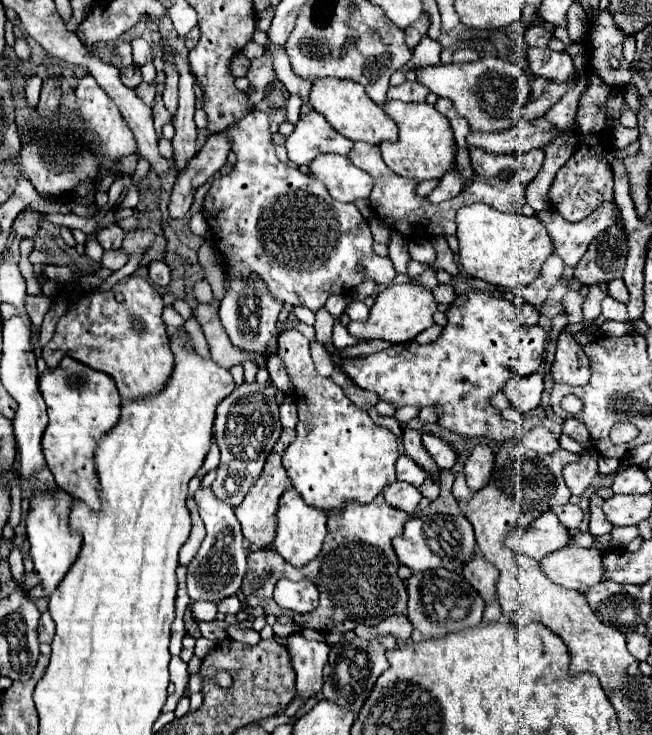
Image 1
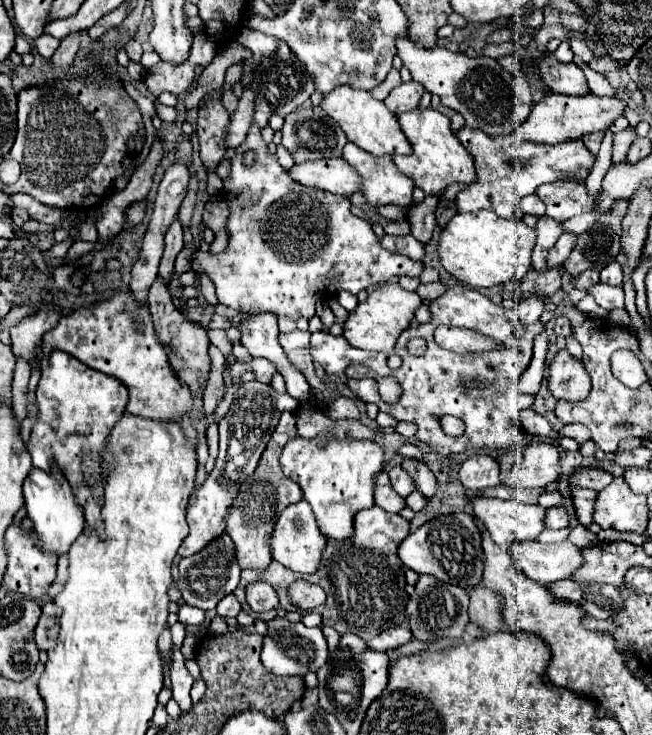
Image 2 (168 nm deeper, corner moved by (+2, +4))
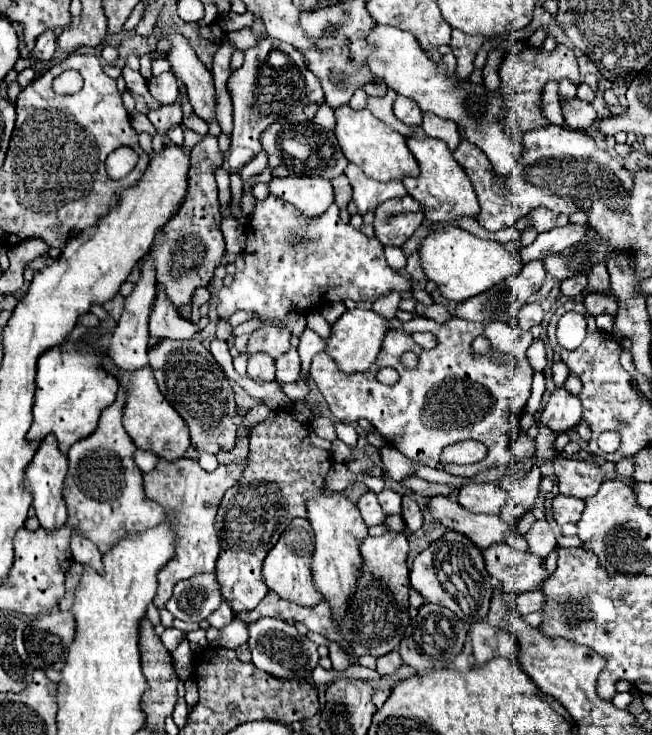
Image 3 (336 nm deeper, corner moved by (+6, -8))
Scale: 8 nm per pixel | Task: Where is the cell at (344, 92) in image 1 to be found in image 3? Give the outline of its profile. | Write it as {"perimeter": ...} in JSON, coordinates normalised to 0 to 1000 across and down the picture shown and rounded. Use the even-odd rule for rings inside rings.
{"perimeter":[[[528,141],[528,144],[518,144],[512,155],[515,155],[512,182],[521,193],[528,212],[540,223],[552,226],[561,239],[583,245],[583,248],[592,248],[598,242],[641,239],[641,220],[632,215],[632,207],[623,199],[623,188],[604,180],[586,163],[580,163],[564,147],[540,150],[534,141]]]}

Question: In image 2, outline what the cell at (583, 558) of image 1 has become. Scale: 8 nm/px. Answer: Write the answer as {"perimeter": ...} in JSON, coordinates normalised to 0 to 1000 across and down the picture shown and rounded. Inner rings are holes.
{"perimeter":[[[813,735],[813,740],[785,740],[782,751],[794,765],[798,778],[828,795],[874,786],[877,778],[893,770],[890,746],[874,737],[828,740]]]}

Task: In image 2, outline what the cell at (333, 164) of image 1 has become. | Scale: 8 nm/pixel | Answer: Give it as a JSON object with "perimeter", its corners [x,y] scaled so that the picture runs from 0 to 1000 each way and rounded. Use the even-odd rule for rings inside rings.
{"perimeter":[[[494,215],[466,223],[451,223],[442,237],[457,250],[521,267],[540,267],[552,256],[552,239],[525,215]]]}

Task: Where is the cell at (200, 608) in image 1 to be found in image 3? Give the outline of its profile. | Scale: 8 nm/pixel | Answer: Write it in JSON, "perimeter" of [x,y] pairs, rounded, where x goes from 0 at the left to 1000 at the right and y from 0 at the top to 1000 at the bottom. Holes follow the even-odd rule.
{"perimeter":[[[255,854],[252,863],[248,863],[248,876],[264,887],[282,868],[285,868],[285,860],[282,860],[282,857],[273,857],[273,854]]]}

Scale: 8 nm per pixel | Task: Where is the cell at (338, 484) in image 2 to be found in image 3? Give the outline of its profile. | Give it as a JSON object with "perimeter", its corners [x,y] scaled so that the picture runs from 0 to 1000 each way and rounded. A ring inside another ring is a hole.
{"perimeter":[[[491,669],[479,675],[475,683],[469,683],[469,694],[485,735],[485,748],[479,756],[482,795],[494,805],[494,811],[506,816],[512,827],[512,841],[525,841],[531,833],[531,816],[537,814],[537,805],[543,805],[549,770],[555,767],[549,743],[564,729],[564,716],[558,713],[546,683],[540,683],[528,669],[509,669],[509,672]]]}

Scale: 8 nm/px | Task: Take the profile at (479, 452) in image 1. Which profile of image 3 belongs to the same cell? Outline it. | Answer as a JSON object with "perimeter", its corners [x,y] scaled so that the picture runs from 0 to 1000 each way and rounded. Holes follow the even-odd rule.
{"perimeter":[[[721,656],[702,667],[702,683],[733,699],[767,699],[776,667],[755,656]]]}

